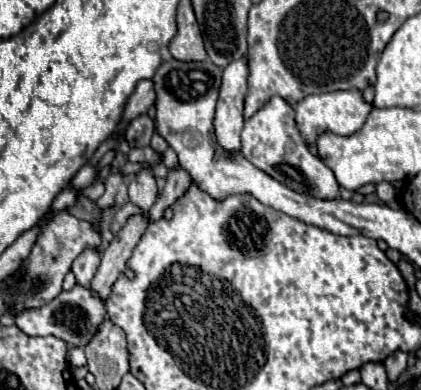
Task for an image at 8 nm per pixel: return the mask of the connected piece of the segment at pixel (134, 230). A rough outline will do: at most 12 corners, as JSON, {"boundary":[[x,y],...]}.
{"boundary":[[130,215],[102,253],[92,289],[104,299],[148,223]]}

